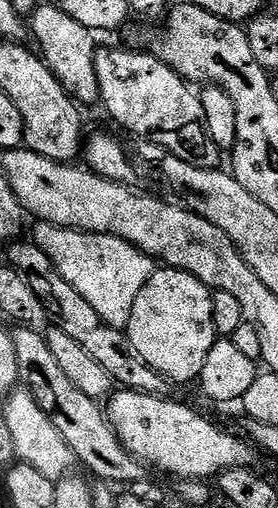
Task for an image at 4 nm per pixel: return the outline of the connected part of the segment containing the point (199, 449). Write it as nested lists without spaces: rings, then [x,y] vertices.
[[[124,387],[110,397],[109,403],[105,411],[111,425],[115,427],[119,441],[136,461],[145,460],[175,476],[187,476],[183,478],[218,477],[224,470],[245,468],[256,463],[254,450],[241,437],[222,432],[197,409],[179,400],[166,400],[163,394],[138,392],[134,388]]]

